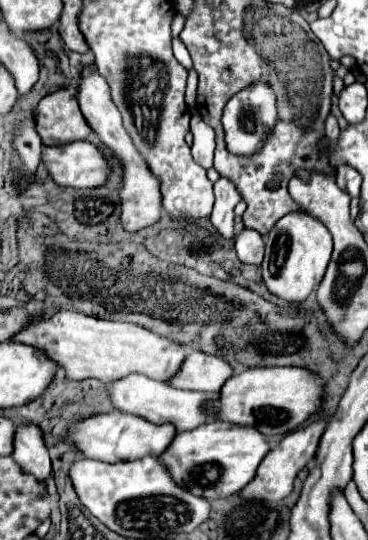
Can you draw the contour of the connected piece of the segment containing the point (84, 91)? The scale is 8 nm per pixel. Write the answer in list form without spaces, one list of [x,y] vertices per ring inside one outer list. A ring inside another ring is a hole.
[[[87,67],[83,71],[77,99],[79,99],[81,111],[83,111],[89,127],[95,131],[99,141],[111,151],[111,155],[119,161],[119,165],[123,169],[123,177],[121,177],[121,185],[119,185],[121,227],[129,233],[137,233],[141,229],[147,229],[147,227],[155,225],[161,219],[161,201],[163,201],[161,181],[157,179],[157,175],[151,173],[151,169],[147,167],[147,161],[143,159],[143,155],[139,155],[137,147],[133,145],[131,137],[127,135],[127,129],[123,127],[123,121],[121,121],[121,115],[119,115],[119,109],[111,101],[109,85],[95,69]]]

